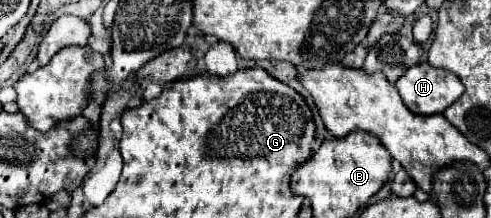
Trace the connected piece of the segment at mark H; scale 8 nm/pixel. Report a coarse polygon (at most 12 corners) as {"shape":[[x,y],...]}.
{"shape":[[428,63],[396,81],[404,105],[444,113],[464,93],[454,73]]}

